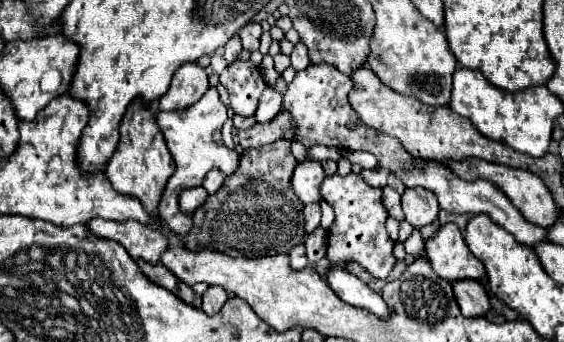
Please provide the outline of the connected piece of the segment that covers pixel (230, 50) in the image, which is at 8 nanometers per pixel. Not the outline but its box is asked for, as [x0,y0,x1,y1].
[224,36,242,64]

